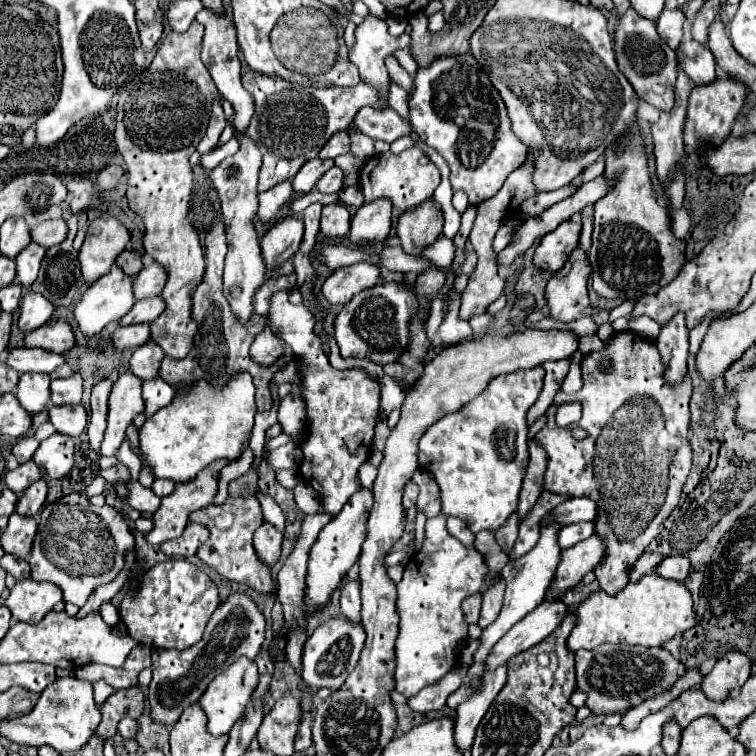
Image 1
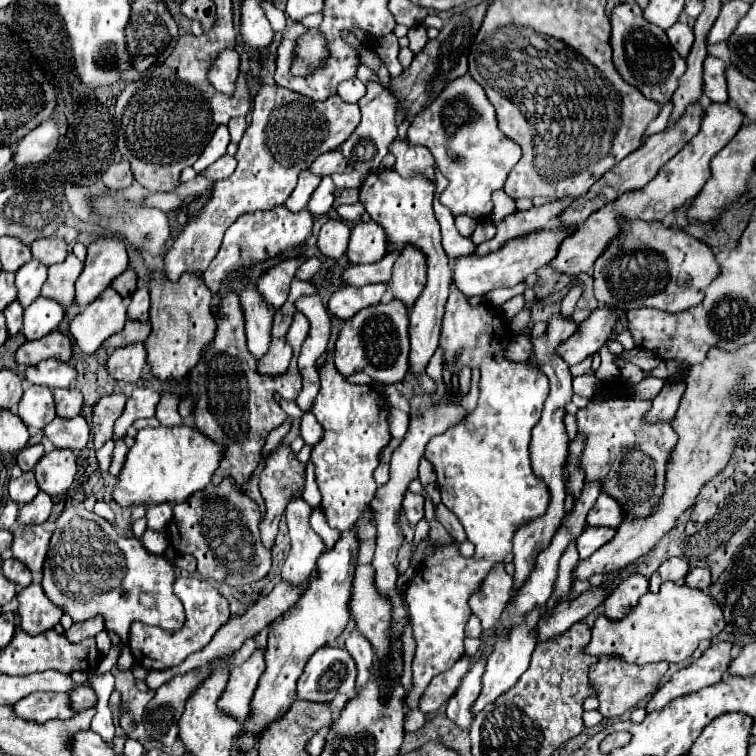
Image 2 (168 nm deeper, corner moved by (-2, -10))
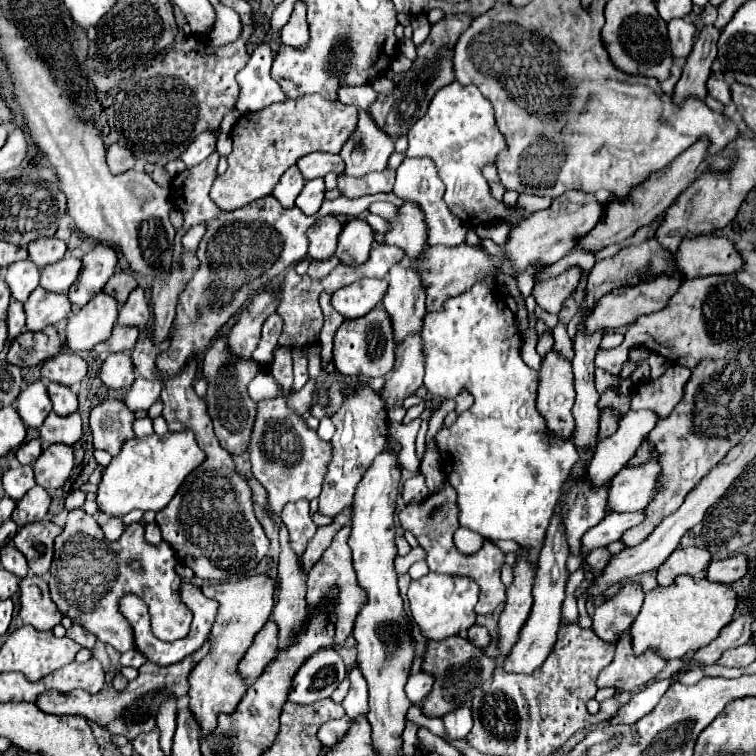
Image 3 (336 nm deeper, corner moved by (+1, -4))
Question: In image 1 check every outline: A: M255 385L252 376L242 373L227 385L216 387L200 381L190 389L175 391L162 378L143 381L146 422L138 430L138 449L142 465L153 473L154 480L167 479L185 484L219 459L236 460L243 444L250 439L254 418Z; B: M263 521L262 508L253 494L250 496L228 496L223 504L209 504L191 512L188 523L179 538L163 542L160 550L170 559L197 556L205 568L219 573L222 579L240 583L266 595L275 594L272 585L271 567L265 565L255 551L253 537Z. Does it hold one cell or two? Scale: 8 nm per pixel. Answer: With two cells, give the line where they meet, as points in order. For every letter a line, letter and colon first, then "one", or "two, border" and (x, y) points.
A: two, border (176, 391), (170, 402), (158, 409), (147, 420)
B: two, border (188, 523), (200, 523), (209, 532), (207, 539), (196, 550), (196, 554)

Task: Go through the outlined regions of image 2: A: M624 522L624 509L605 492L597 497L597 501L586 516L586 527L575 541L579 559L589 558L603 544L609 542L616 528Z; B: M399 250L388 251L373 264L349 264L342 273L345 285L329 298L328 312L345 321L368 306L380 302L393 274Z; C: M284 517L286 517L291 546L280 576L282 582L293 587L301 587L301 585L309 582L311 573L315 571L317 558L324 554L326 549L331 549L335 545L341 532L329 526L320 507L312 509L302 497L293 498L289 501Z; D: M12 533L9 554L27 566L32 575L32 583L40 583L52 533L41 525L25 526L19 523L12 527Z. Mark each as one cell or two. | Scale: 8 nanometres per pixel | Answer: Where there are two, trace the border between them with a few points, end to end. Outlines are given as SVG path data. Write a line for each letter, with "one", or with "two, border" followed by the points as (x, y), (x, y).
A: two, border (586, 527), (606, 526), (615, 529)
B: two, border (345, 284), (358, 286), (376, 282), (386, 282), (388, 284)
C: two, border (312, 509), (309, 514), (310, 527), (322, 539), (326, 548)
D: one

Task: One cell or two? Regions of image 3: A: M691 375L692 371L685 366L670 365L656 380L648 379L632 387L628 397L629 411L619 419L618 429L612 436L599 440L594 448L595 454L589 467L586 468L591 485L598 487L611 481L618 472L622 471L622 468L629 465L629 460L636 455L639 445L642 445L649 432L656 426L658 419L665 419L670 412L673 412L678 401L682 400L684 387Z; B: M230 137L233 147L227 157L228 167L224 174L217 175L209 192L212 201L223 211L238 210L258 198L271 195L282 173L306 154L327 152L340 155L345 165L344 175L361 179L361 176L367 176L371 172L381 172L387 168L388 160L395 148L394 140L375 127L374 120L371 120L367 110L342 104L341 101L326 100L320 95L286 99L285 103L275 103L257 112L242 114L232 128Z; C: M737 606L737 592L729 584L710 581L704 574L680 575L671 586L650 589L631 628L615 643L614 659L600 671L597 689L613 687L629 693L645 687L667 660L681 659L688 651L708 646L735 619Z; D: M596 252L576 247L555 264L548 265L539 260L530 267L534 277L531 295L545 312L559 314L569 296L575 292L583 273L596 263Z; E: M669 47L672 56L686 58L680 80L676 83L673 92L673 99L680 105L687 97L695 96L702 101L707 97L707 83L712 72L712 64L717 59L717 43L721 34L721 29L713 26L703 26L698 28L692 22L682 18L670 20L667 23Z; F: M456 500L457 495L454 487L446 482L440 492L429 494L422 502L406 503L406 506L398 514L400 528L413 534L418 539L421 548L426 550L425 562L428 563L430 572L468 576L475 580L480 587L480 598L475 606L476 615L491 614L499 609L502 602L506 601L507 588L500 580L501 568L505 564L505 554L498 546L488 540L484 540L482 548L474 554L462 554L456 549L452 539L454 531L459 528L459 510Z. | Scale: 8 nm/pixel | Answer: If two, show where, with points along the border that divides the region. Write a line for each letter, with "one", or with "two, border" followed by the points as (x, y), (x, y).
A: two, border (629, 411), (645, 408), (658, 418)
B: two, border (359, 109), (356, 126), (341, 147), (339, 154)
C: two, border (627, 633), (632, 638), (632, 651), (635, 654), (654, 648), (666, 660)
D: two, border (549, 265), (542, 273), (544, 276), (556, 275), (570, 265), (577, 265), (583, 272)
E: two, border (700, 28), (696, 32), (686, 58)
F: one

